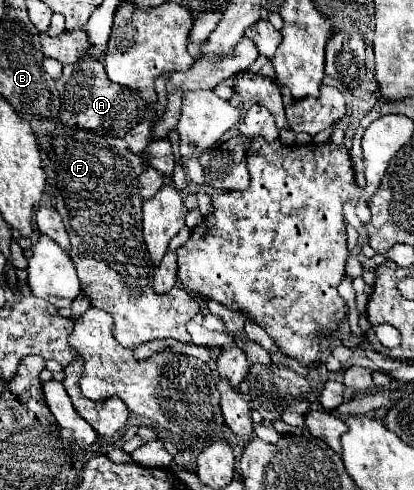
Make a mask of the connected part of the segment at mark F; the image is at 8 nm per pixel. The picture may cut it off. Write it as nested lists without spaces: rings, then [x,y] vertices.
[[[66,132],[64,136],[56,136],[52,140],[54,160],[58,160],[56,168],[56,204],[54,208],[60,212],[66,232],[72,242],[70,258],[78,270],[78,280],[82,294],[90,300],[92,306],[106,310],[114,320],[114,338],[124,348],[138,348],[144,342],[156,338],[172,338],[182,344],[190,342],[190,334],[186,330],[186,322],[200,312],[200,304],[194,296],[190,296],[182,288],[172,288],[168,294],[158,296],[152,288],[152,270],[154,264],[150,254],[146,252],[146,244],[142,238],[142,200],[138,200],[138,174],[144,170],[138,154],[126,152],[126,142],[122,138],[98,136],[94,132]]]

